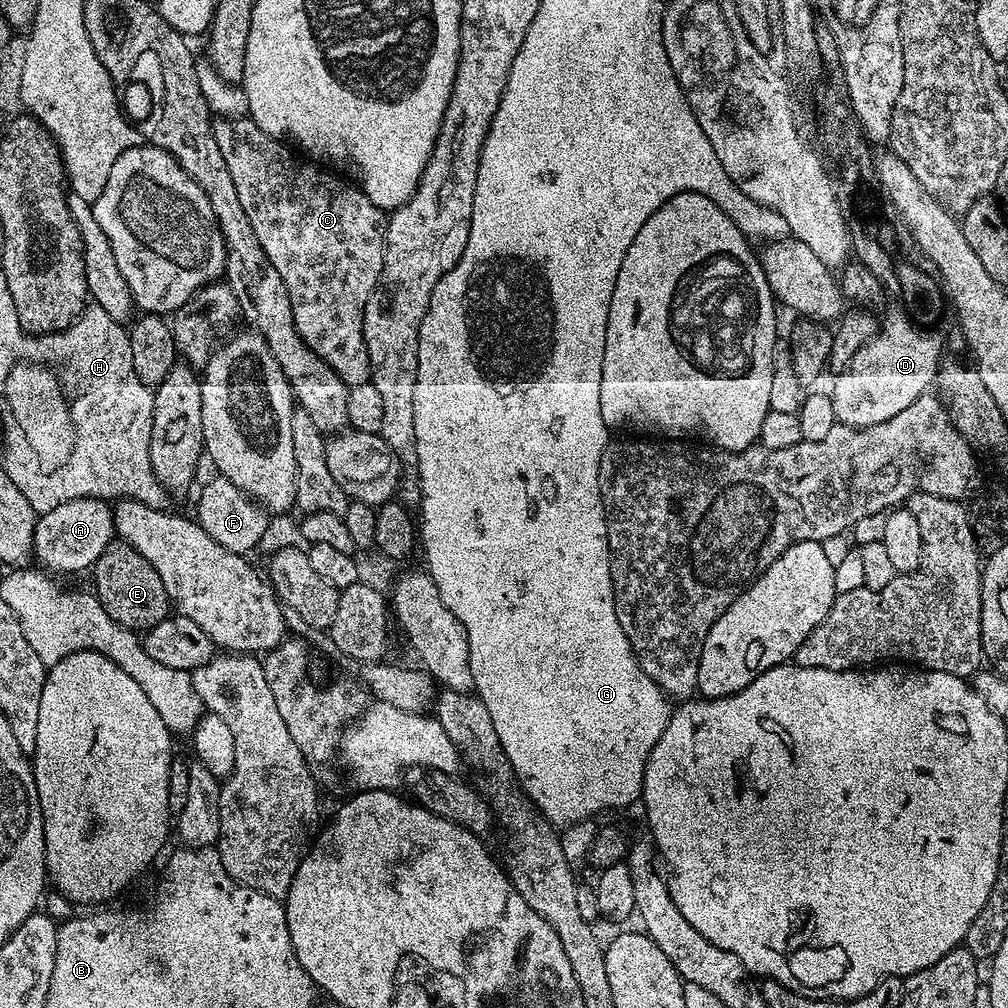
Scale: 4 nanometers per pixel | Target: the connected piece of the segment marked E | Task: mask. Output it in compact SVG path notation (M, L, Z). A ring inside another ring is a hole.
M116 538L102 550L102 554L91 569L90 576L96 579L94 595L100 599L106 614L114 618L123 628L147 630L158 626L170 615L170 605L166 586L162 586L162 578L158 578L158 570L138 554L134 546L125 544Z

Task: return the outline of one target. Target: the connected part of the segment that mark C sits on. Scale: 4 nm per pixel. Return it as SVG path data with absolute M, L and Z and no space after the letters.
M220 118L212 129L218 150L222 150L222 158L226 158L230 169L234 190L238 190L238 202L246 210L266 258L274 262L274 270L286 282L298 334L349 386L369 383L372 371L370 354L366 354L364 311L382 270L385 213L355 183L347 184L332 173L335 171L325 170L319 163L297 154L285 141L266 134L251 118Z

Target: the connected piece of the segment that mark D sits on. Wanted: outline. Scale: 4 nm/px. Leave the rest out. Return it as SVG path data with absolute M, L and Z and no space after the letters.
M903 310L895 311L883 317L885 320L877 327L876 335L861 346L844 369L835 373L830 395L837 424L851 428L878 426L878 422L902 414L914 398L925 395L933 387L945 341L939 331L922 328L912 323Z

